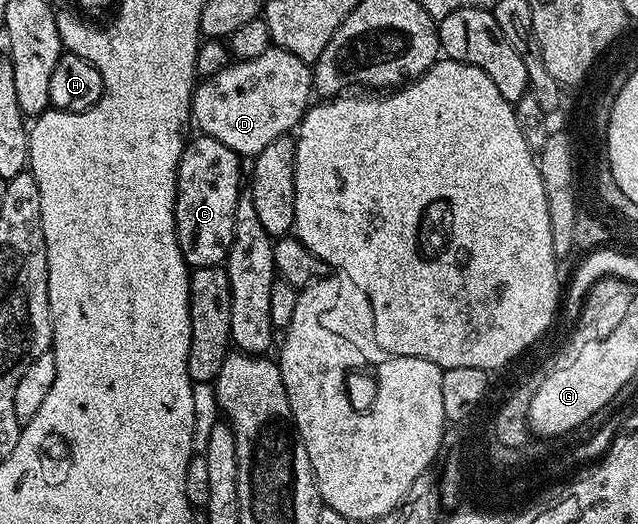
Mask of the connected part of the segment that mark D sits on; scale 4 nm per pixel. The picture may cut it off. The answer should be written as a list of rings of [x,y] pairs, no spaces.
[[[272,48],[253,60],[232,61],[212,78],[202,79],[191,96],[191,120],[199,125],[200,135],[221,140],[225,148],[251,160],[273,140],[288,137],[298,127],[312,98],[312,67],[289,52]]]

